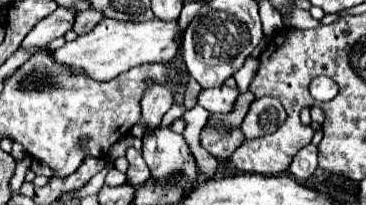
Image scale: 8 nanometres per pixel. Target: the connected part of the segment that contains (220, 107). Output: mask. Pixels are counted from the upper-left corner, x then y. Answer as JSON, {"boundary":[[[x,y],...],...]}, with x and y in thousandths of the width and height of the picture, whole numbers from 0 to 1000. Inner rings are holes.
{"boundary":[[[593,424],[582,444],[549,434],[549,454],[538,473],[538,512],[577,541],[577,551],[620,551],[637,532],[648,463],[653,463],[653,444],[626,434],[626,424]]]}

